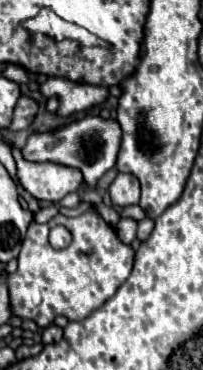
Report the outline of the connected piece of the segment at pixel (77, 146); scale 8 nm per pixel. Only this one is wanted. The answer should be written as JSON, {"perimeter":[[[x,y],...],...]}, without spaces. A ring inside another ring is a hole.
{"perimeter":[[[85,114],[81,118],[73,118],[71,122],[59,128],[51,128],[47,132],[31,132],[21,152],[29,162],[55,162],[61,166],[77,168],[83,174],[81,186],[97,188],[103,174],[115,166],[113,162],[117,162],[119,146],[121,146],[121,128],[113,118]]]}

